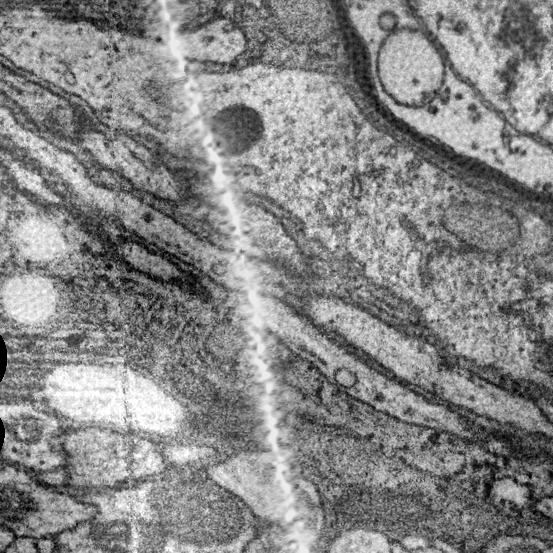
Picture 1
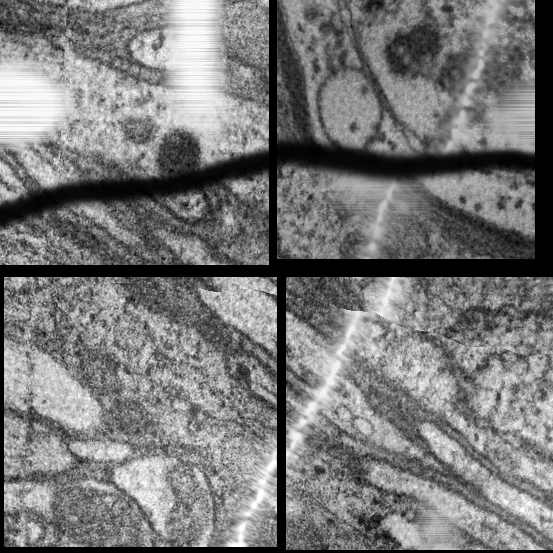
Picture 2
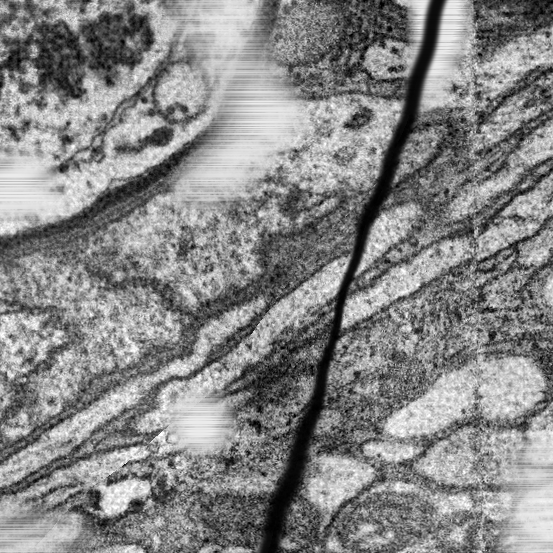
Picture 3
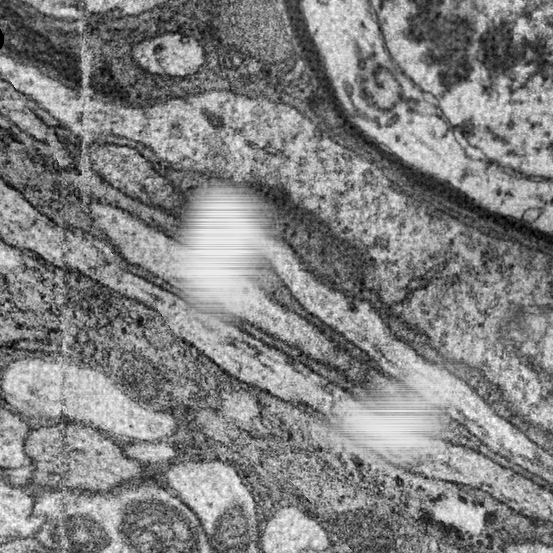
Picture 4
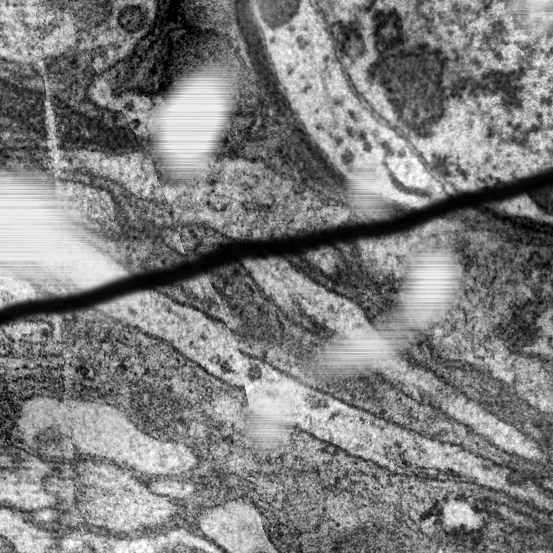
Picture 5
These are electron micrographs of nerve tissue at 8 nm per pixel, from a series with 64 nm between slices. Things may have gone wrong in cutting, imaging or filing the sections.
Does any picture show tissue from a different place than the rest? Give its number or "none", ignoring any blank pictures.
none

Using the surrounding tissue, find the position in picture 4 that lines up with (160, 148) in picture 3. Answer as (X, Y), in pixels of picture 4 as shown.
(401, 147)

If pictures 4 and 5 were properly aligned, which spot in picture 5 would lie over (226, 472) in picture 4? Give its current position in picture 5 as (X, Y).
(244, 505)

